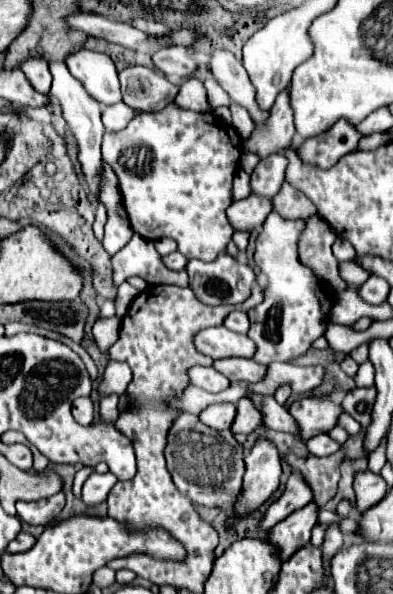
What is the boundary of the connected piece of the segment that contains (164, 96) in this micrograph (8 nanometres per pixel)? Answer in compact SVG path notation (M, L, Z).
M133 66L119 72L123 102L141 112L159 112L177 96L177 86L153 68Z

